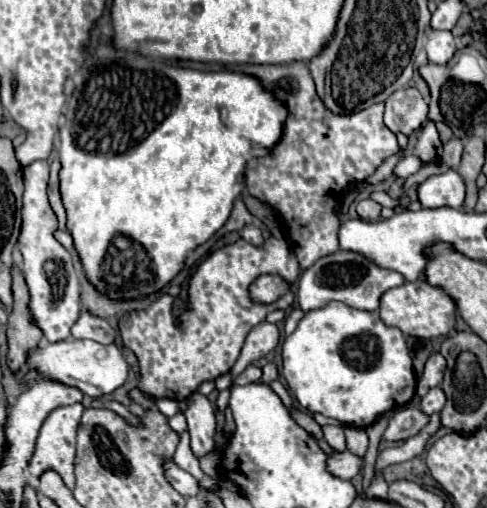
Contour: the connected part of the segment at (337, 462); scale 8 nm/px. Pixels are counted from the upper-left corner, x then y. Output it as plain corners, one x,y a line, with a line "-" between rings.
344,451
344,453
334,453
328,459
328,471
340,479
352,479
354,475
358,475
364,469
364,459

